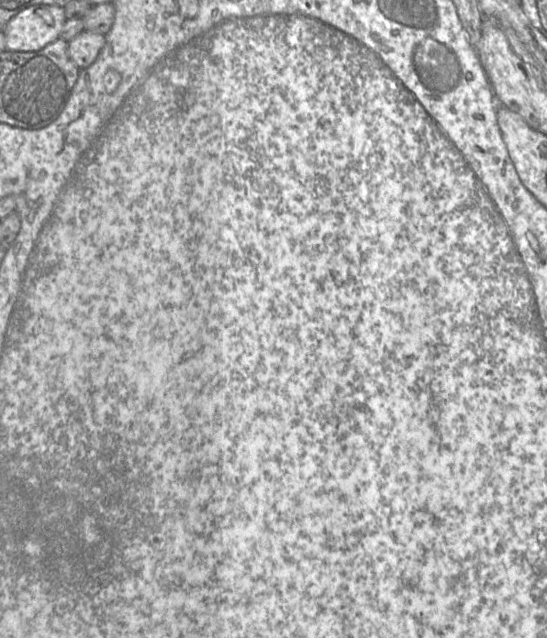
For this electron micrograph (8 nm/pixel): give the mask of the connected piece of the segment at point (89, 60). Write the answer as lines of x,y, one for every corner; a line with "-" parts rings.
83,31
69,41
68,54
79,69
85,69
96,61
105,44
105,35

